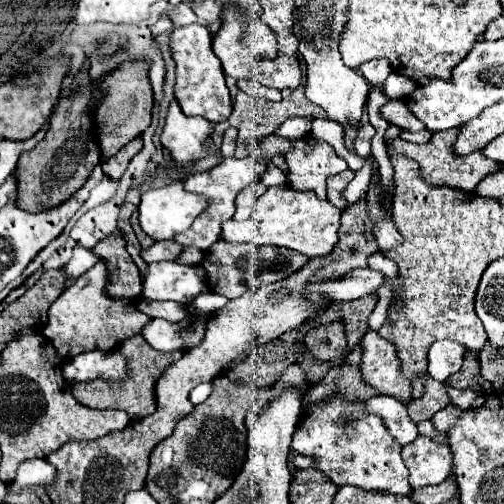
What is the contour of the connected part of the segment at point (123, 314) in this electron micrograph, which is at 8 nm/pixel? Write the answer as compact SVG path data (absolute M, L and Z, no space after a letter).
M99 262L87 274L69 284L67 290L53 302L49 310L49 322L43 328L43 336L47 336L63 360L71 360L93 350L113 352L121 346L123 340L139 334L153 320L151 316L137 310L137 298L111 298L105 290L107 284L107 264Z

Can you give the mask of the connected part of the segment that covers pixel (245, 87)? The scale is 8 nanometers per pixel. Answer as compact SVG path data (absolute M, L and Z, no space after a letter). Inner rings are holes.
M241 79L237 80L236 85L239 90L251 94L253 98L263 98L263 100L267 100L267 102L270 100L265 96L281 96L281 90L277 90L277 88L267 88L267 86L261 85L256 80Z

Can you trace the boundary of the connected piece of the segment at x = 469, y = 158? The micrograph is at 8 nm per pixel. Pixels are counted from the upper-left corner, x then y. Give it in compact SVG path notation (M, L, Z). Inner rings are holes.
M451 128L451 130L435 132L431 136L431 140L425 142L425 144L413 144L413 142L405 142L405 140L397 138L397 140L387 144L387 156L391 158L391 154L393 156L395 154L405 154L407 158L419 162L419 176L429 186L447 186L447 188L463 190L463 192L473 192L477 188L477 184L487 174L493 174L493 172L501 170L503 166L499 162L489 160L481 150L475 150L473 154L467 154L467 156L455 154L455 140L459 136L459 130L461 128Z

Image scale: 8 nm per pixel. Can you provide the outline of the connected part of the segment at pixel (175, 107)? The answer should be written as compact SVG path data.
M173 102L165 120L161 144L171 152L177 166L189 166L207 154L205 140L211 136L213 126L215 124L201 116L185 116L179 104Z

